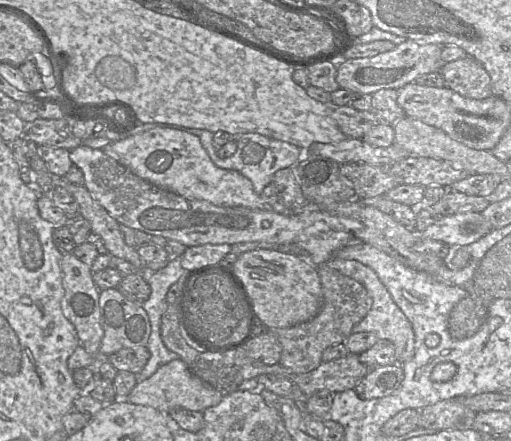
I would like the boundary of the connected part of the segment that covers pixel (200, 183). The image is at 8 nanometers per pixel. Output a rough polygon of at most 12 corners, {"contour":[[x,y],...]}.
{"contour":[[155,127],[102,150],[187,199],[271,209],[194,134]]}

